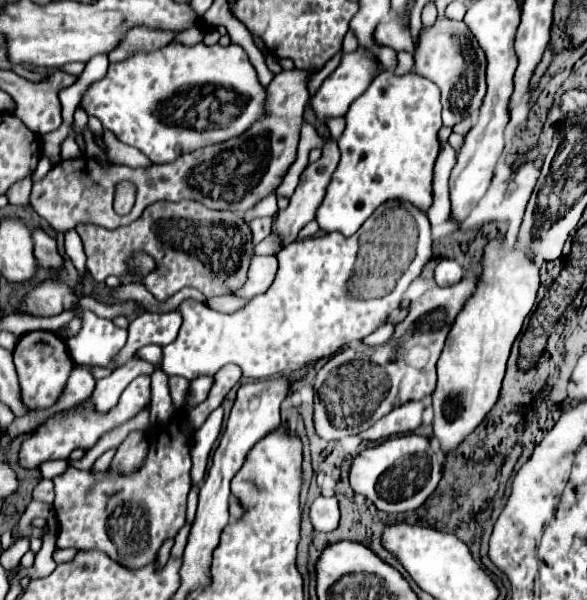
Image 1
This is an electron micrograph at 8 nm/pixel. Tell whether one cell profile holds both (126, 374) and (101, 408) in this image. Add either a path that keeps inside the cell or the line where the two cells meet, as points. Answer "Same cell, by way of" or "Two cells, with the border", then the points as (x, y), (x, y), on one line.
Same cell, by way of (113, 391)

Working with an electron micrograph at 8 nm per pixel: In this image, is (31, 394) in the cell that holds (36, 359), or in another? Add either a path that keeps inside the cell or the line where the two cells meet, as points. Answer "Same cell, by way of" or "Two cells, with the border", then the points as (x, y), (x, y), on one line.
Same cell, by way of (34, 377)

